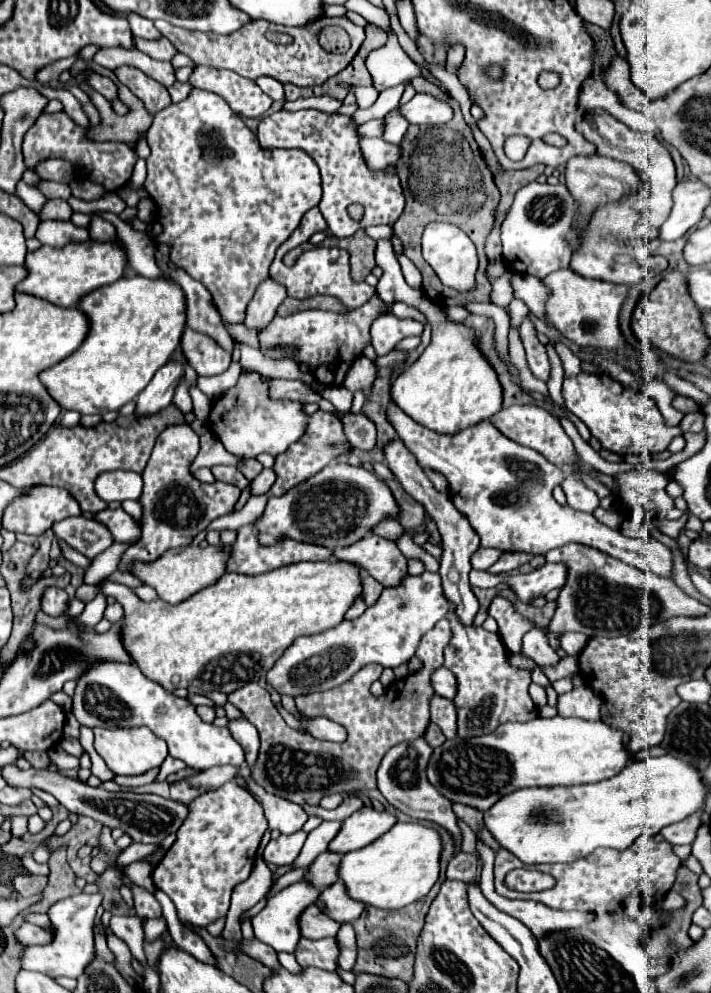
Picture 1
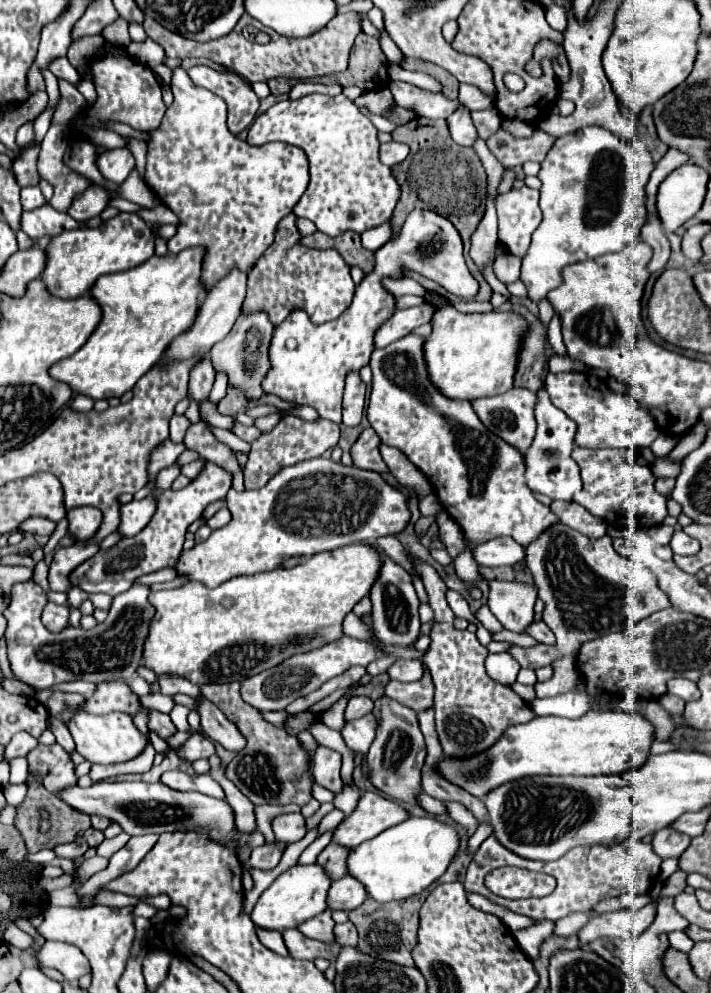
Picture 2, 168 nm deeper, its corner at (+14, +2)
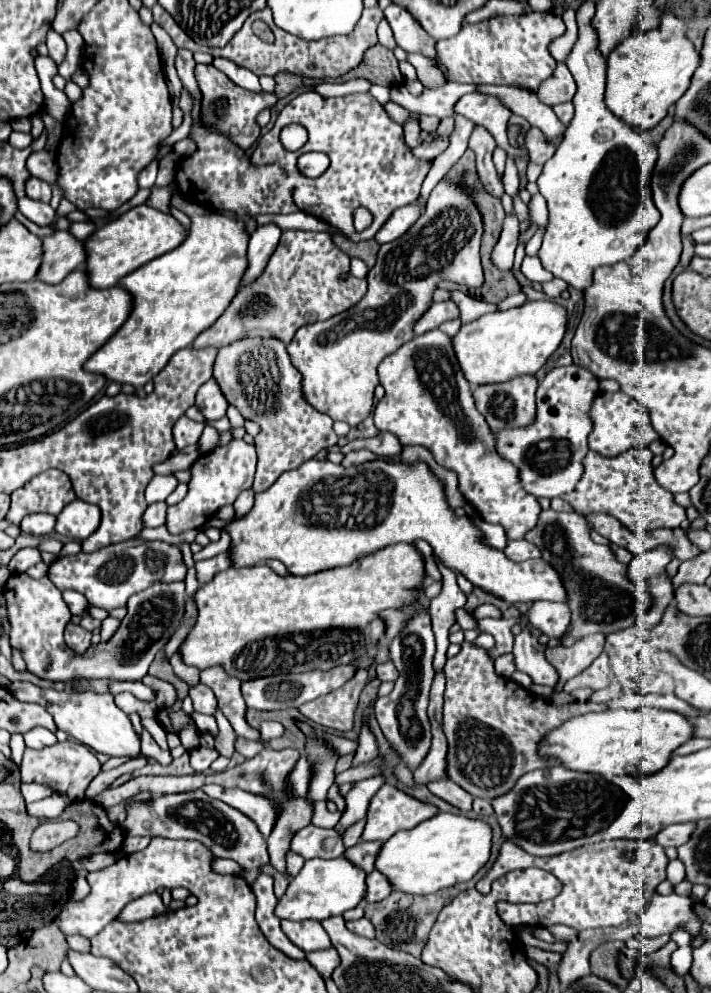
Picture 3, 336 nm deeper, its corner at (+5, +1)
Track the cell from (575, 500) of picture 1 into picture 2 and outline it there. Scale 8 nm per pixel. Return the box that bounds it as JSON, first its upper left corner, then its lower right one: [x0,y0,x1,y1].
[523,385,583,501]

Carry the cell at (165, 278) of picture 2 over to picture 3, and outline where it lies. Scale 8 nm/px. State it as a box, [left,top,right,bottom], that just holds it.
[84,194,248,388]

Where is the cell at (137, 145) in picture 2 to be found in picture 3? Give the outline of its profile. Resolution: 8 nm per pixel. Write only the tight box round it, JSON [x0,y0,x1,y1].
[147,187,172,214]

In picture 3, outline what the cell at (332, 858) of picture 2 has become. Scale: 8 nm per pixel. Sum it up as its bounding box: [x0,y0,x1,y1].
[344,842,382,872]

